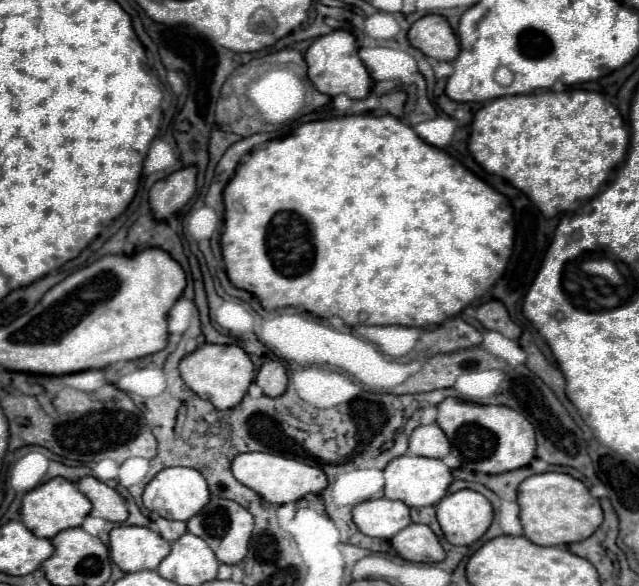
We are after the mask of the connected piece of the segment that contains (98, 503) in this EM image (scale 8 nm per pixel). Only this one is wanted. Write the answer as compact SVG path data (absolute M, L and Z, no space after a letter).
M93 476L81 478L77 482L77 486L93 504L91 516L97 516L97 518L103 518L103 520L109 520L115 524L123 524L127 520L127 516L129 516L127 506L113 488L95 480Z

